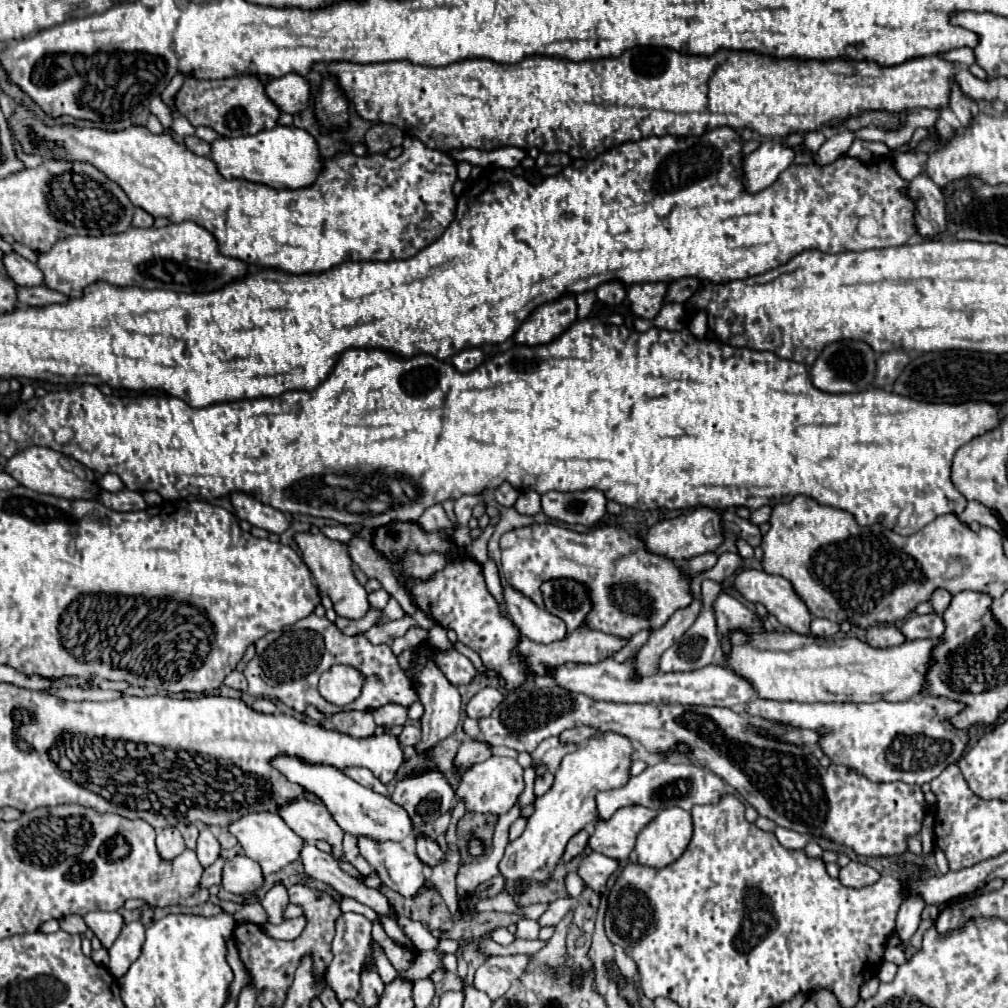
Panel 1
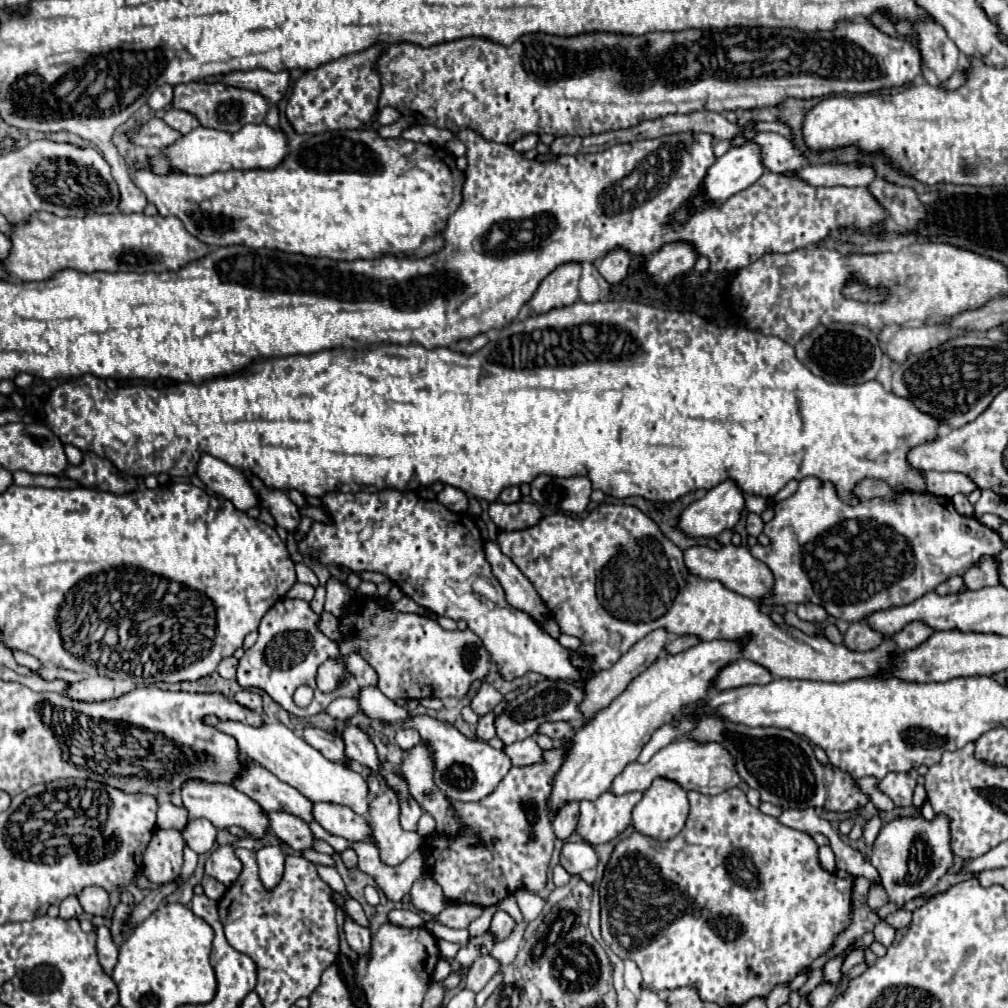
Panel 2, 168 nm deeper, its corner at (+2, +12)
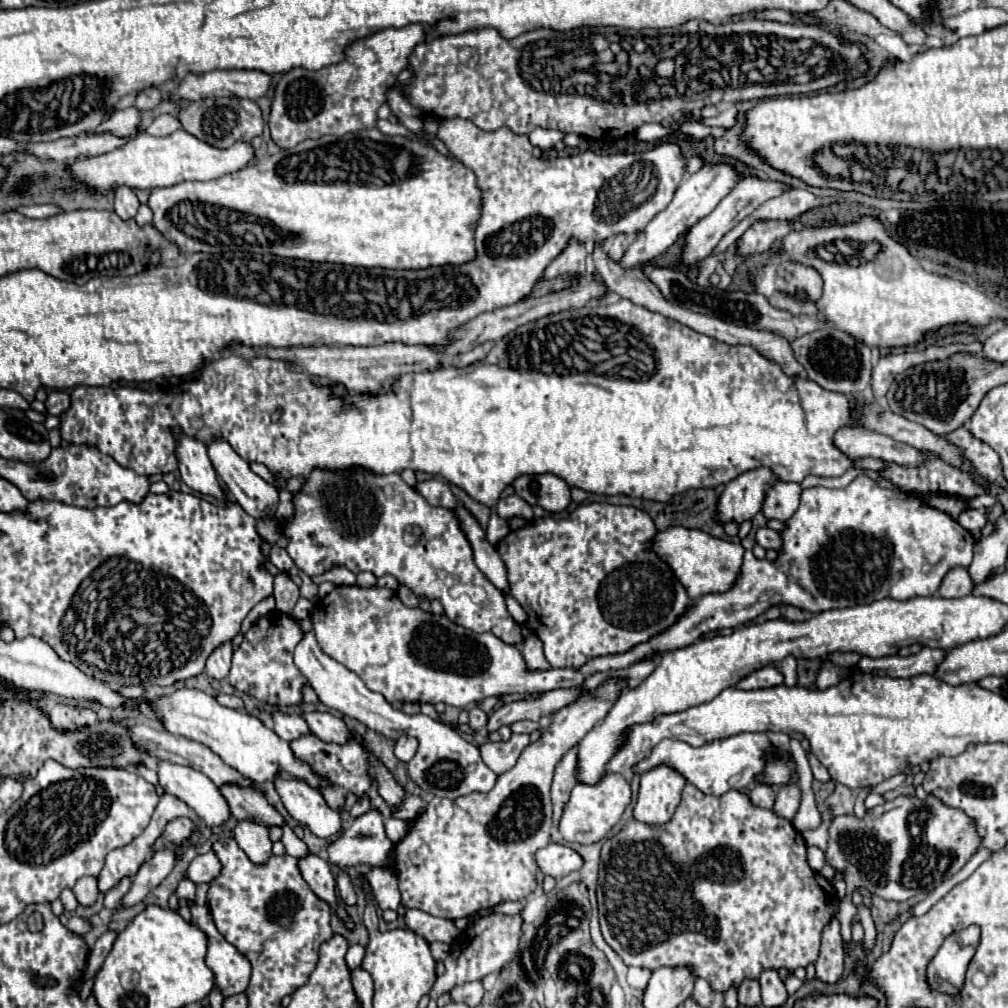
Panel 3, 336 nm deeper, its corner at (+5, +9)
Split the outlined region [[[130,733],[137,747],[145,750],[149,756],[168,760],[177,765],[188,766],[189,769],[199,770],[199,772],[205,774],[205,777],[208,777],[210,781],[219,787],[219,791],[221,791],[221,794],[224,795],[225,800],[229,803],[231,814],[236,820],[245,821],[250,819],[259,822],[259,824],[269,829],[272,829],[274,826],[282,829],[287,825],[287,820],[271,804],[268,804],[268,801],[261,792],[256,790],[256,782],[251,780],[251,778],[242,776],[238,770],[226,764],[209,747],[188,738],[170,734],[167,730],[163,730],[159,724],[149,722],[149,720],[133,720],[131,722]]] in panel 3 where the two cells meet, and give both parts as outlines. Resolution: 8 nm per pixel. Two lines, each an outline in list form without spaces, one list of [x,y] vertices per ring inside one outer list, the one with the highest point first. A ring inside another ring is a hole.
[[[133,720],[133,722],[131,722],[130,733],[137,747],[141,747],[141,749],[145,750],[149,756],[161,758],[161,760],[168,760],[177,765],[188,766],[189,769],[199,770],[199,772],[205,774],[205,777],[208,777],[210,781],[215,783],[217,787],[228,784],[238,784],[239,786],[243,786],[243,788],[257,789],[254,780],[242,776],[238,770],[226,764],[224,760],[222,760],[218,754],[215,754],[213,750],[210,750],[209,747],[199,742],[194,742],[194,740],[189,740],[188,738],[170,734],[167,730],[163,730],[159,724],[155,724],[155,722],[149,722],[149,720]]]
[[[228,784],[219,787],[229,803],[231,814],[238,821],[253,820],[262,826],[272,829],[277,826],[282,829],[287,825],[287,820],[268,804],[265,796],[253,788],[243,788],[238,784]]]

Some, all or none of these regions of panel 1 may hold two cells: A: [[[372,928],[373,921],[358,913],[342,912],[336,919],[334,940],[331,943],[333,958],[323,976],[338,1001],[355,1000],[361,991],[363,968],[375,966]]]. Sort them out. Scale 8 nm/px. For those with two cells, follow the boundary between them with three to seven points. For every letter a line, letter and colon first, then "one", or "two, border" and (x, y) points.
A: one

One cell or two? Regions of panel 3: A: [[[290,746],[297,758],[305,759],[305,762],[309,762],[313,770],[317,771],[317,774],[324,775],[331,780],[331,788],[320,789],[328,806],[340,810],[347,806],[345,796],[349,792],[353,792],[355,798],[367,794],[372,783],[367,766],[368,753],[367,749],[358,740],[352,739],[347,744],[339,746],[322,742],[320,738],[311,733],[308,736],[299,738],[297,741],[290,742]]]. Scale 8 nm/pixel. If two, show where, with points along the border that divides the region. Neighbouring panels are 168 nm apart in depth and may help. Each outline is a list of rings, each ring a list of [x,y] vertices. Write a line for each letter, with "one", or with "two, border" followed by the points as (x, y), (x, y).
A: one

